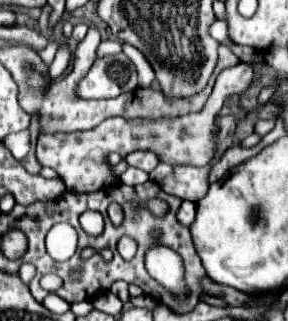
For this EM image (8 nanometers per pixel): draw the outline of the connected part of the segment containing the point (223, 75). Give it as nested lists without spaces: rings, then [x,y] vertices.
[[[240,62],[232,68],[226,68],[224,72],[220,72],[220,76],[214,84],[214,92],[208,98],[202,112],[182,116],[180,120],[156,120],[156,122],[134,120],[134,122],[126,122],[122,118],[108,118],[102,124],[98,124],[96,128],[86,130],[86,132],[72,132],[72,134],[42,132],[38,136],[38,144],[36,144],[36,158],[42,166],[54,168],[60,174],[66,188],[72,190],[72,192],[96,192],[96,190],[102,190],[110,184],[112,170],[106,164],[106,156],[110,152],[130,154],[134,150],[152,150],[166,164],[206,166],[214,160],[214,154],[216,154],[216,148],[218,148],[216,116],[220,114],[224,100],[232,94],[240,94],[242,90],[246,90],[252,82],[252,76],[254,76],[252,64]]]

